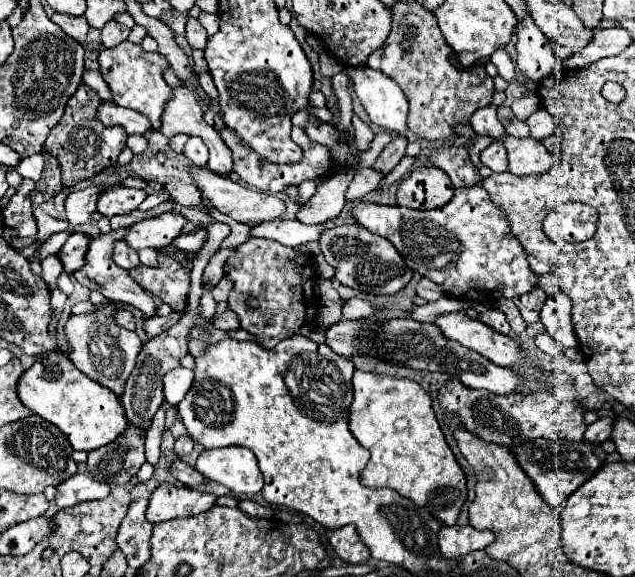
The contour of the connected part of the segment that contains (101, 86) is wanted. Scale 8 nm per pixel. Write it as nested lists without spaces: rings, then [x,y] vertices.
[[[84,71],[84,83],[90,87],[90,89],[94,89],[98,95],[100,95],[100,99],[104,99],[104,101],[112,101],[112,91],[110,91],[110,87],[108,87],[108,83],[104,81],[104,77],[98,73],[98,71]]]

